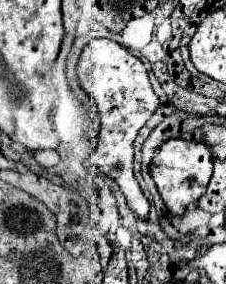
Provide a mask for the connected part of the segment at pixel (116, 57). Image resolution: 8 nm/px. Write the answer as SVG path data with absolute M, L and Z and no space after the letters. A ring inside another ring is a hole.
M92 39L84 53L80 55L78 63L78 81L80 85L96 99L100 109L100 139L94 155L90 161L108 177L112 177L120 191L124 193L128 205L138 215L138 219L146 219L150 211L150 203L140 191L140 185L132 173L132 161L134 161L134 139L138 131L144 127L144 123L154 115L154 111L160 105L158 95L154 93L144 63L132 55L128 49L124 49L114 39Z

